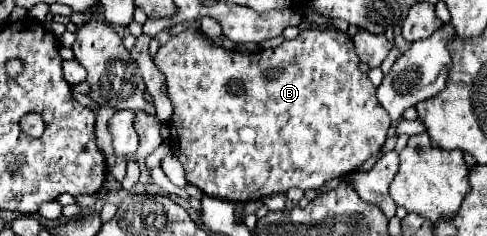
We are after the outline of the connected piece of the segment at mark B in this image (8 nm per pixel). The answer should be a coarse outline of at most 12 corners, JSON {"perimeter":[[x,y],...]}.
{"perimeter":[[351,38],[153,60],[187,182],[319,190],[391,126]]}

